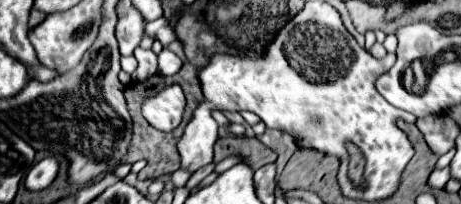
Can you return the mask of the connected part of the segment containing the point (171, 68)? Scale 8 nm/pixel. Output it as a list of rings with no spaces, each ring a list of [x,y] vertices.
[[[163,48],[163,52],[159,54],[159,74],[163,74],[163,76],[173,76],[181,66],[183,66],[181,58],[177,58],[171,50]]]

